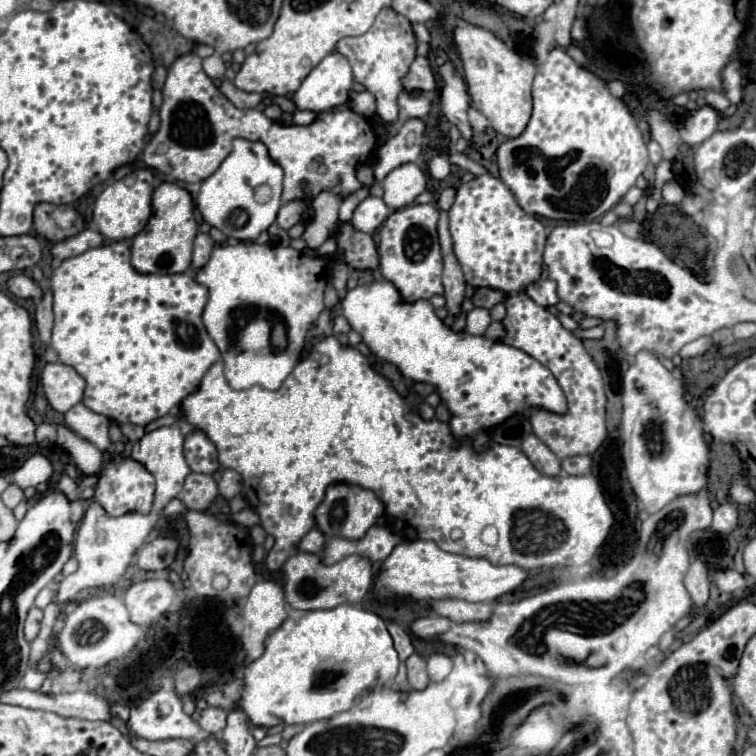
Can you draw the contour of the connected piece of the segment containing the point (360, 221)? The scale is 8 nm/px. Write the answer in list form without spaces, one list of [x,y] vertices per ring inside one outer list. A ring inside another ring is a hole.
[[[367,196],[367,198],[361,200],[359,206],[355,208],[351,226],[353,226],[355,230],[363,230],[363,232],[367,232],[367,234],[373,234],[373,232],[383,224],[383,220],[387,218],[389,212],[391,212],[391,210],[389,210],[389,206],[383,202],[383,198]]]

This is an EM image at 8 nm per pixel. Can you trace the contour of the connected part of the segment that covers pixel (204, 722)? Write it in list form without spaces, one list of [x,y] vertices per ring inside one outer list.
[[[207,706],[207,708],[201,710],[201,714],[199,714],[199,724],[201,724],[201,728],[207,730],[209,734],[219,734],[219,732],[227,726],[227,710]]]

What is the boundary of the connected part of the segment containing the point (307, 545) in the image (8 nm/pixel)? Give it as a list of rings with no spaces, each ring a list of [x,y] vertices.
[[[311,528],[297,544],[297,550],[301,552],[309,552],[309,554],[321,554],[323,552],[323,546],[325,546],[325,536],[317,530],[317,528]]]

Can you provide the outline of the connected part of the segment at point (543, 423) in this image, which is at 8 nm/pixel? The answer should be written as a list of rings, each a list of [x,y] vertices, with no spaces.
[[[511,294],[505,300],[507,316],[503,326],[507,336],[503,338],[505,344],[511,344],[535,360],[543,362],[543,366],[551,368],[553,376],[559,380],[569,410],[567,414],[549,414],[545,410],[533,410],[531,422],[535,436],[549,444],[549,448],[563,460],[577,454],[593,454],[601,442],[607,438],[605,428],[605,392],[603,392],[603,376],[599,368],[593,364],[591,356],[585,352],[581,338],[577,338],[571,330],[565,330],[561,322],[551,314],[547,308],[535,304],[527,294]]]

